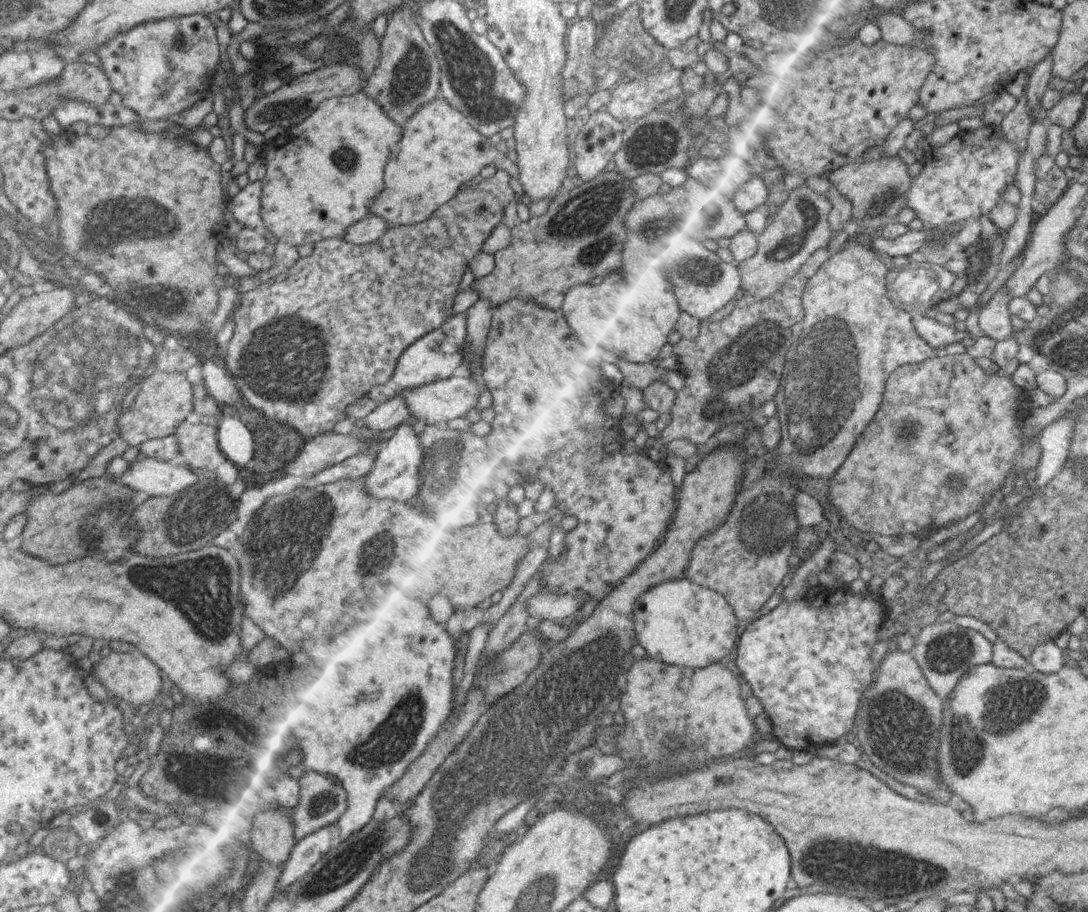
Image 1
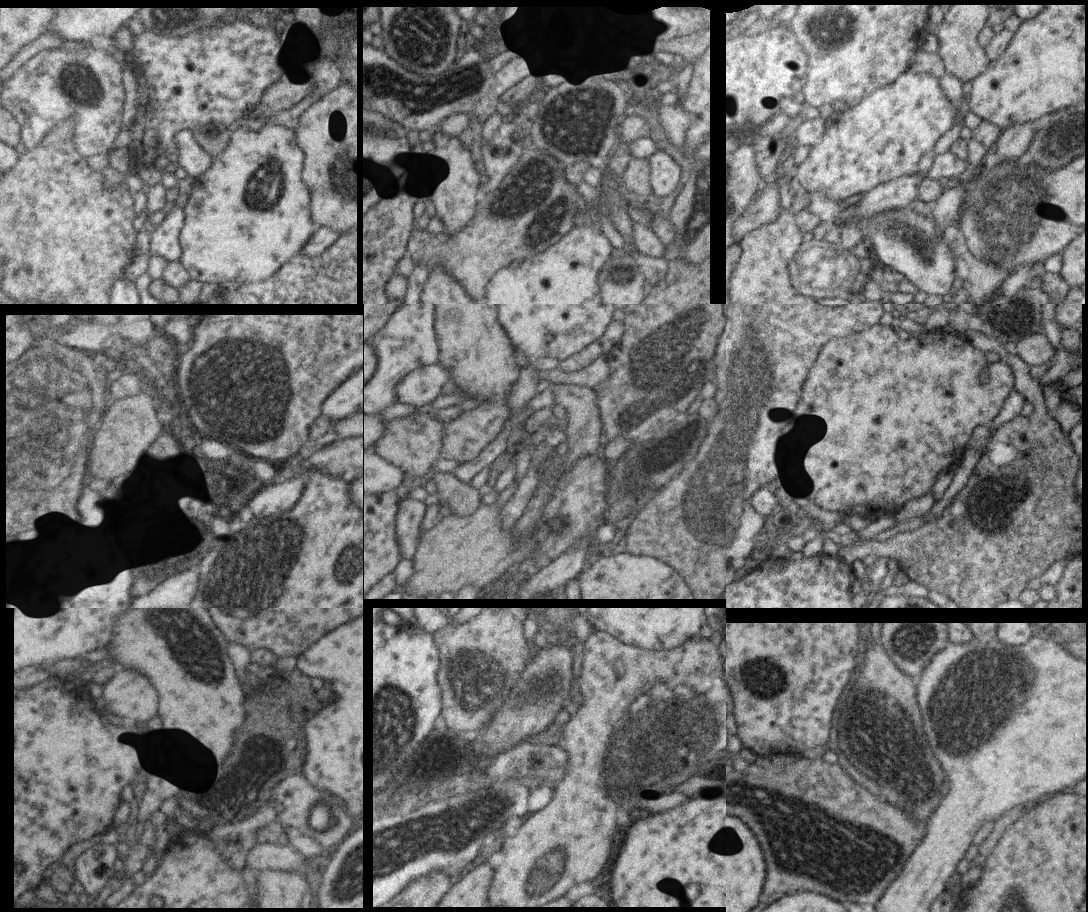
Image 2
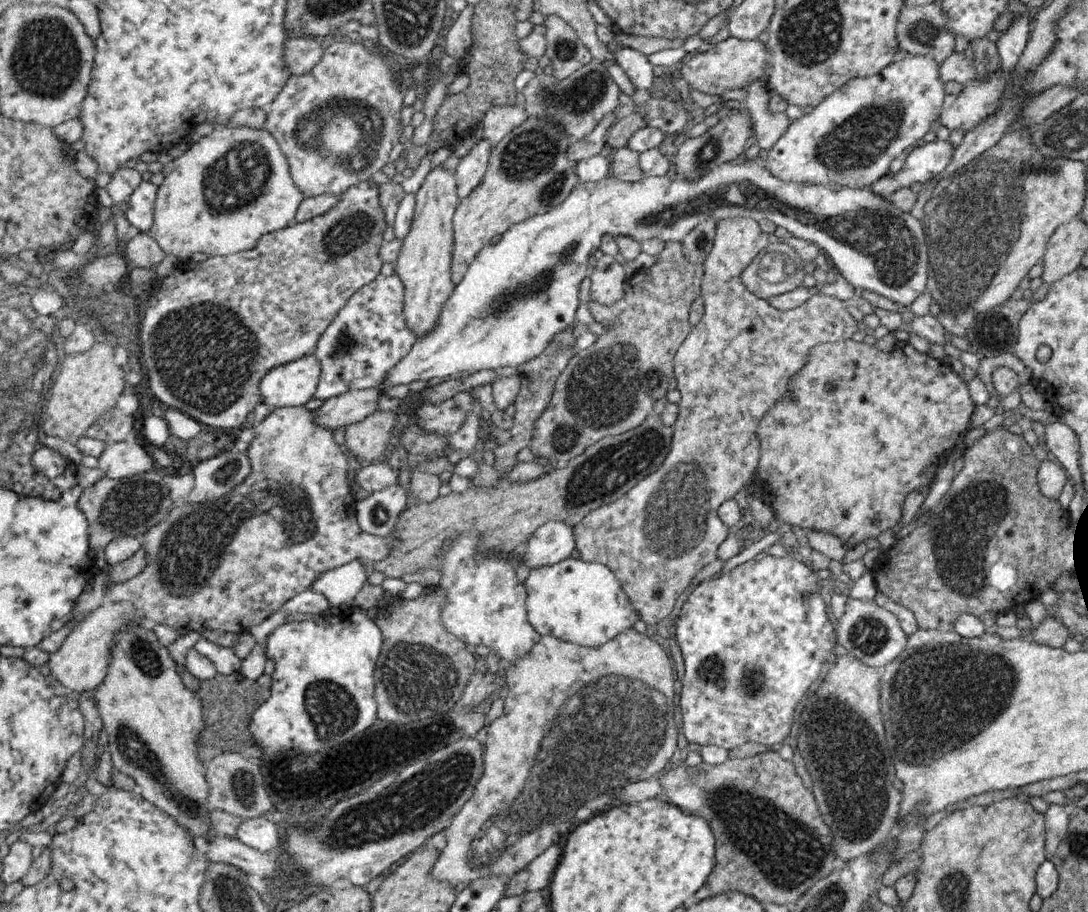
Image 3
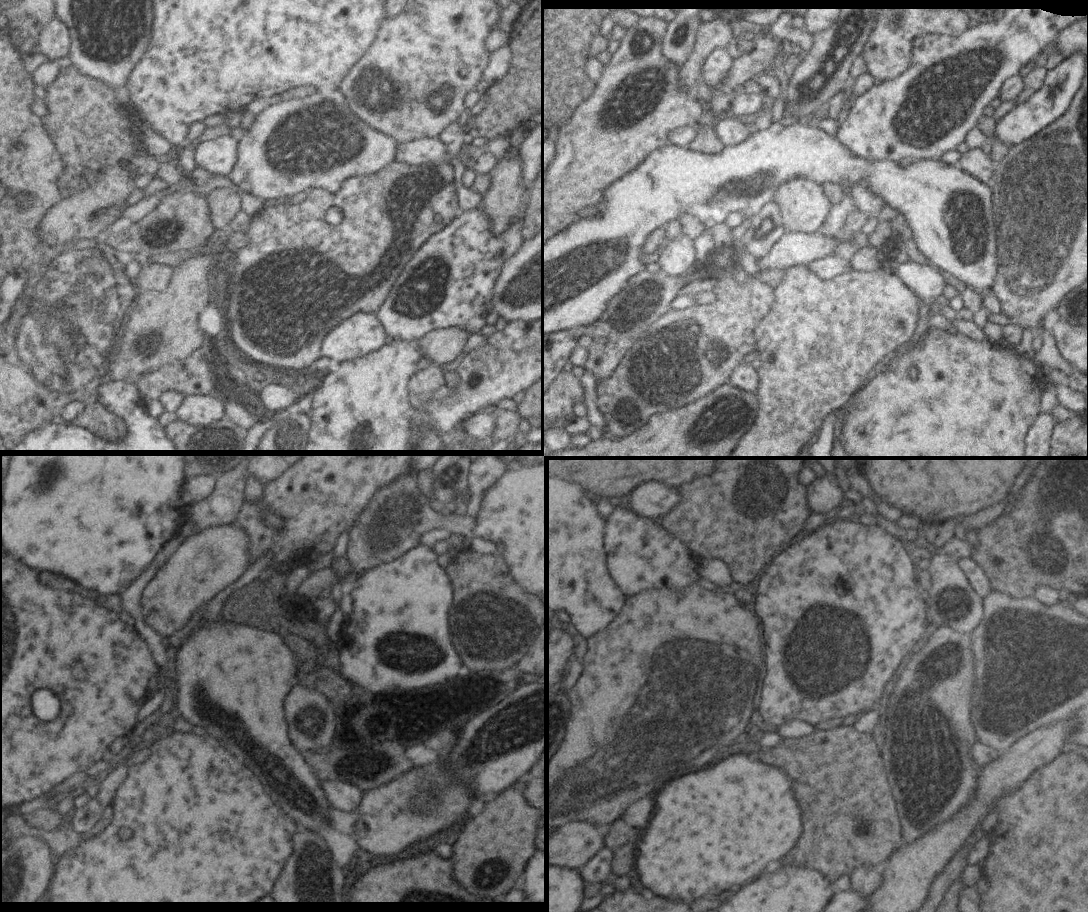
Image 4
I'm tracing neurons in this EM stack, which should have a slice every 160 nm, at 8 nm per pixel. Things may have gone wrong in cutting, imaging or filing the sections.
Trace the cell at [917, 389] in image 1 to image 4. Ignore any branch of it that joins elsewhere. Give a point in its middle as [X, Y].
[932, 450]

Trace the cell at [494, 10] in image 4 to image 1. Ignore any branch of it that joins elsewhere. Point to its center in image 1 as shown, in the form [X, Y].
[441, 151]

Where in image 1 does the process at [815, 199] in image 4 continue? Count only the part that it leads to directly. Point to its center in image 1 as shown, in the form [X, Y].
[851, 338]

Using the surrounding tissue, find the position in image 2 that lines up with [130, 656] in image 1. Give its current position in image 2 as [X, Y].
[112, 687]

